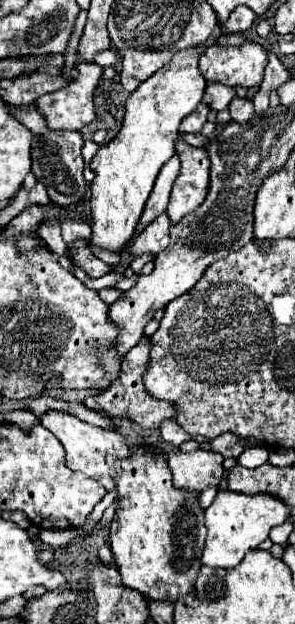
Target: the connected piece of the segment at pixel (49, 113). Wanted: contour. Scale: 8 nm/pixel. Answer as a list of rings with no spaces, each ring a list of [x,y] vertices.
[[[76,58],[76,68],[79,71],[79,78],[73,80],[69,86],[57,90],[57,92],[49,92],[37,98],[37,108],[43,112],[47,126],[51,130],[81,130],[87,124],[91,124],[95,120],[95,106],[93,106],[93,90],[97,80],[101,78],[101,66],[97,66],[95,62],[85,64],[83,60]]]

